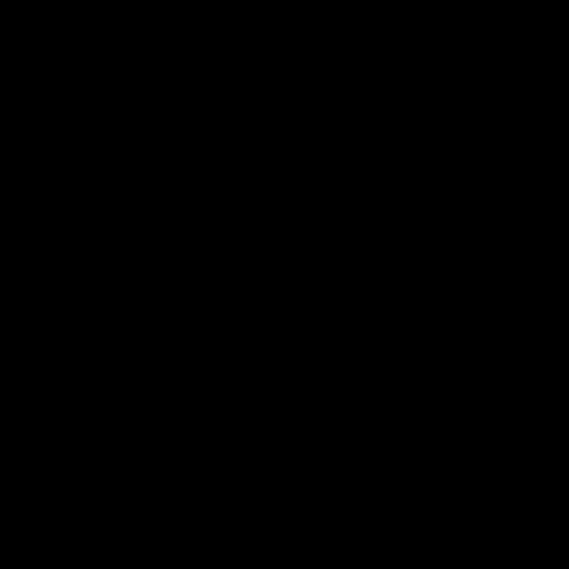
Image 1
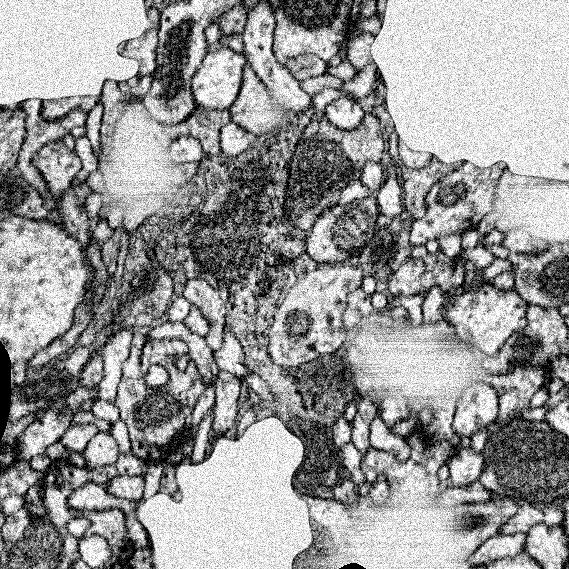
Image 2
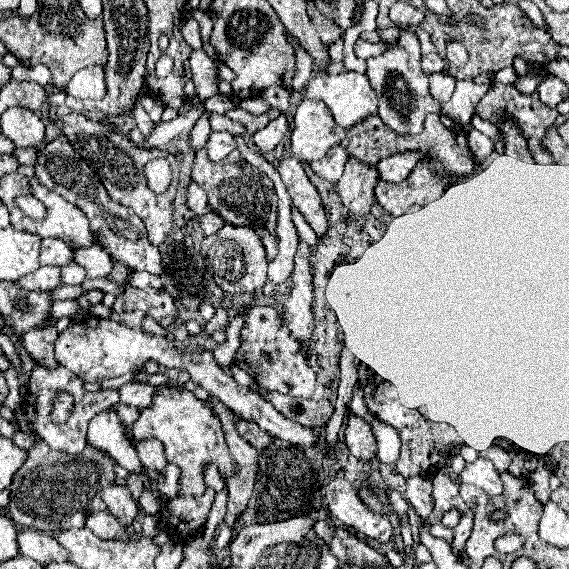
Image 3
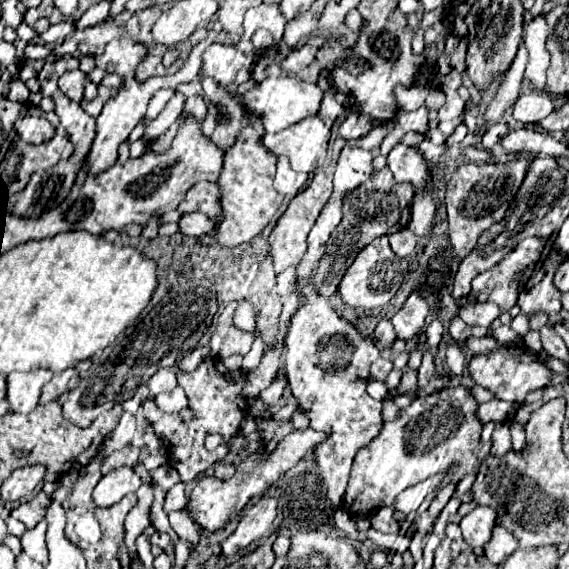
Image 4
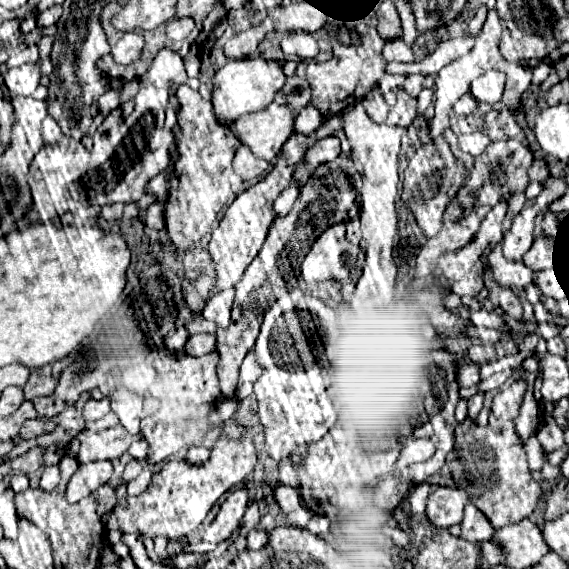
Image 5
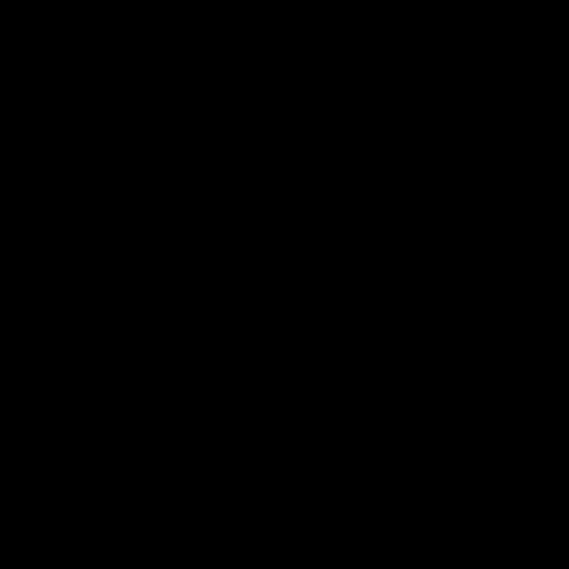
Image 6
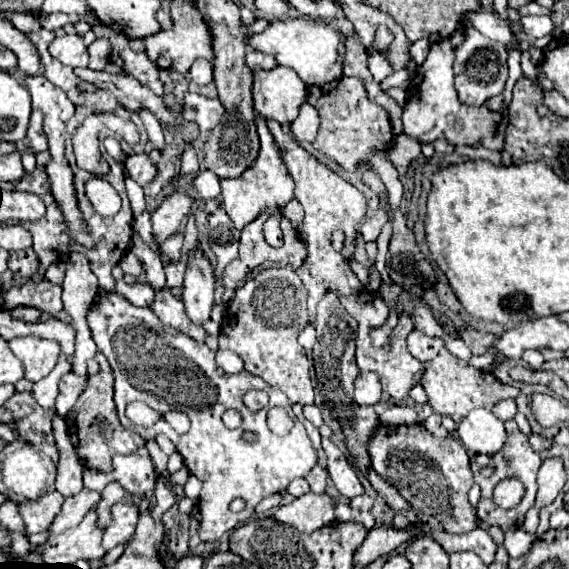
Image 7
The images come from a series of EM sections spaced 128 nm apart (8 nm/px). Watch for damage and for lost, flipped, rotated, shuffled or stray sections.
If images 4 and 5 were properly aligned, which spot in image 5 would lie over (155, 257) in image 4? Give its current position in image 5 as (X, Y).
(114, 250)

